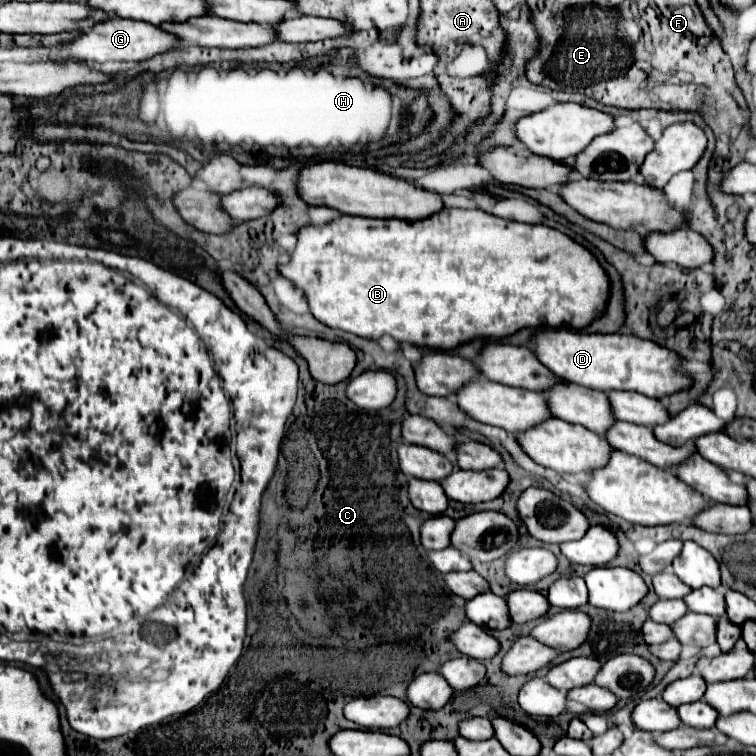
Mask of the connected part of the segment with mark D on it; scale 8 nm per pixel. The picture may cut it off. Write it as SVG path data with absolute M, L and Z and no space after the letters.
M546 329L530 337L530 349L556 377L598 391L636 391L646 397L662 399L690 387L690 379L674 371L680 357L654 341L630 333L584 333L574 329Z

